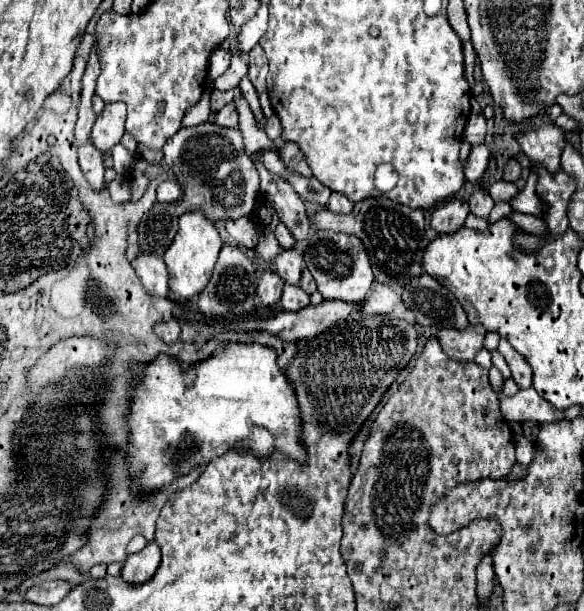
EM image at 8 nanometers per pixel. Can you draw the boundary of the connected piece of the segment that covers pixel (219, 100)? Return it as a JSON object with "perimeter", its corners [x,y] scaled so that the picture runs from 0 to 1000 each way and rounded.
{"perimeter":[[[399,144],[399,147],[389,147],[389,151],[365,147],[365,154],[361,154],[361,180],[375,180],[385,170],[402,167],[402,160],[409,160],[409,157],[413,157],[413,147],[409,144]]]}

